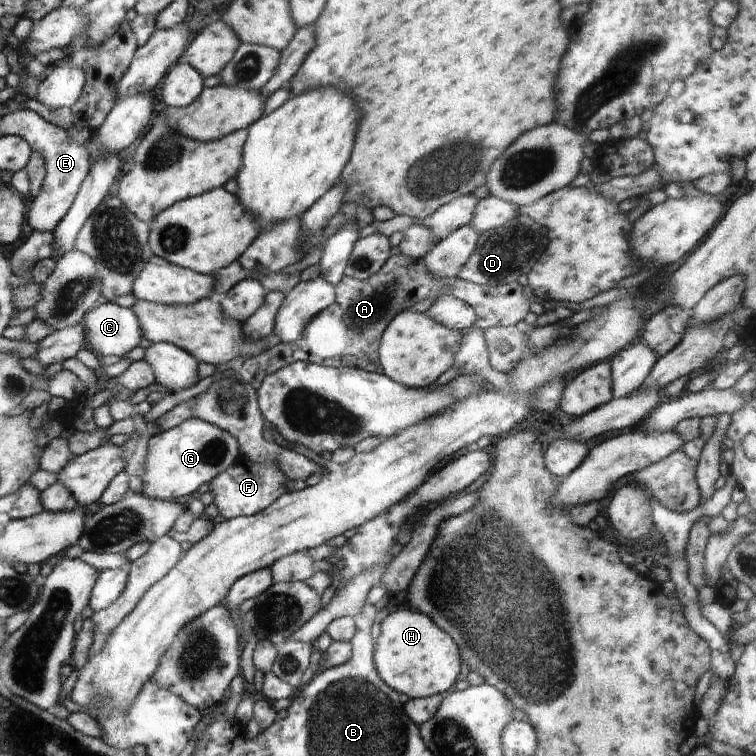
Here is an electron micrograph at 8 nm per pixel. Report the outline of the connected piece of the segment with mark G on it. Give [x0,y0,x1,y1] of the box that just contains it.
[141,418,241,501]

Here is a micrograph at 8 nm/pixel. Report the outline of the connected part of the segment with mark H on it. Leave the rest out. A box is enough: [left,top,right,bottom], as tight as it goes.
[373,608,462,699]

